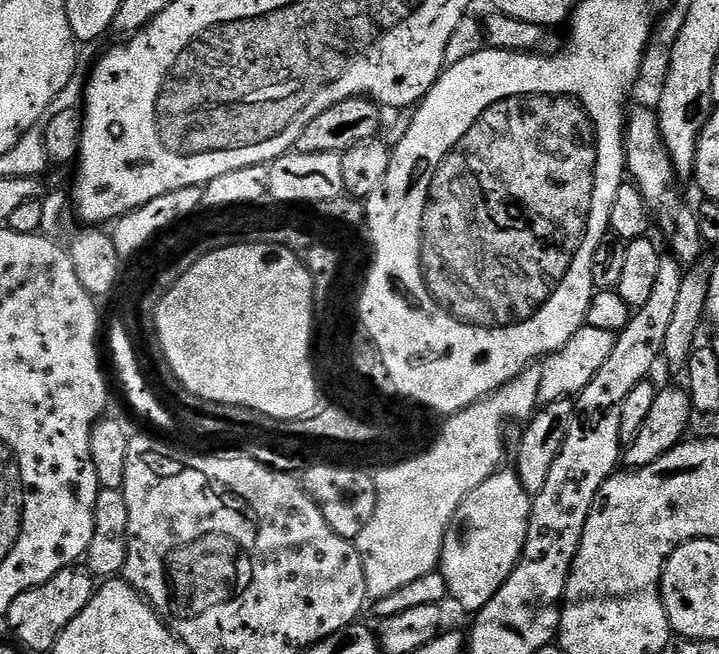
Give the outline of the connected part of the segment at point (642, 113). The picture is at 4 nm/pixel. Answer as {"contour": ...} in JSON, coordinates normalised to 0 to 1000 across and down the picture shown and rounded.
{"contour":[[[880,164],[871,177],[871,194],[868,197],[868,243],[871,246],[871,263],[878,280],[885,283],[893,297],[903,326],[918,341],[921,353],[929,359],[933,390],[946,399],[947,405],[961,407],[975,396],[976,369],[971,352],[971,333],[964,313],[957,313],[946,301],[946,294],[939,287],[943,271],[932,235],[924,222],[924,213],[918,203],[918,187],[911,170],[903,165]]]}

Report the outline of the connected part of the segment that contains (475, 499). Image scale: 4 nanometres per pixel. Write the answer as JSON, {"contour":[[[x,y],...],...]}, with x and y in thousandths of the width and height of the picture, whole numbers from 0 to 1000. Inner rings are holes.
{"contour":[[[693,719],[665,749],[654,749],[654,755],[637,774],[629,803],[618,815],[618,833],[612,843],[609,873],[620,884],[624,913],[636,917],[652,939],[661,939],[698,902],[704,884],[718,870],[729,830],[734,821],[734,800],[740,784],[740,760],[726,743],[723,728],[716,719]]]}

